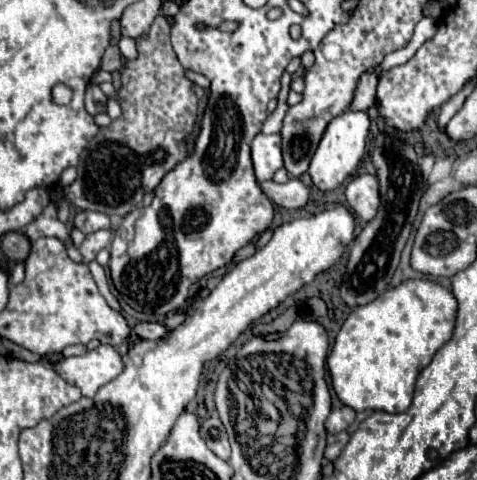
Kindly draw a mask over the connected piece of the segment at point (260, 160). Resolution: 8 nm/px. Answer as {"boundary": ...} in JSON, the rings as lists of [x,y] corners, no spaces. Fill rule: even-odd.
{"boundary":[[[259,132],[251,144],[251,158],[253,158],[257,182],[271,180],[273,174],[283,166],[279,134],[267,136],[267,134]]]}

